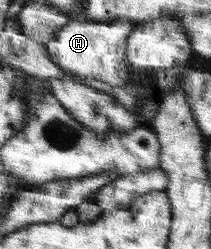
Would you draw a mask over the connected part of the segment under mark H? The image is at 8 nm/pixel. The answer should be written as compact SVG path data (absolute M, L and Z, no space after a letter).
M128 19L107 22L68 22L58 30L56 38L45 44L48 56L65 72L86 77L106 84L124 88L134 83L129 75L129 62L126 58L127 40L136 24Z

